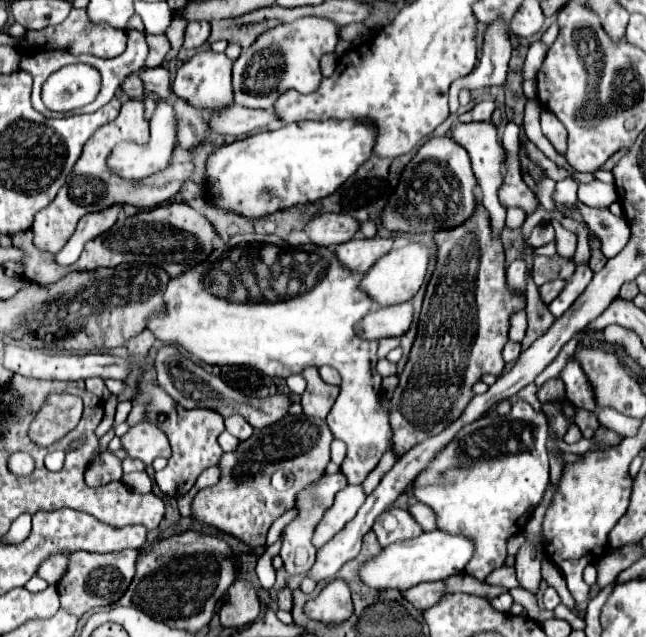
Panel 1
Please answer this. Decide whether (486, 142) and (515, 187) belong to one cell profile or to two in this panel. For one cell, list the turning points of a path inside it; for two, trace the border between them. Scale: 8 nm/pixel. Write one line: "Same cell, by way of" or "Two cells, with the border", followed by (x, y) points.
Two cells, with the border (500, 132), (502, 147), (505, 149), (505, 159), (503, 169), (503, 183), (499, 188), (498, 197), (501, 201), (501, 204), (506, 209)

